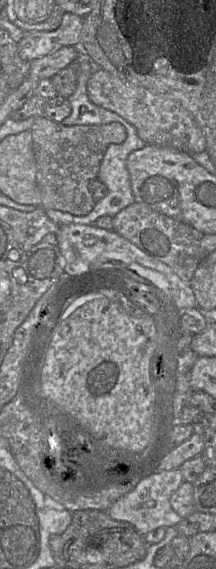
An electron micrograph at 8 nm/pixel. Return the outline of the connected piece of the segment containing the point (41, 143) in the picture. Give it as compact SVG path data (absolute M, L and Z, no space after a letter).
M44 116L38 117L30 130L42 208L45 211L58 210L75 216L89 214L97 202L89 190L89 183L97 178L108 145L121 144L125 141L127 133L124 126L117 122L66 126Z

